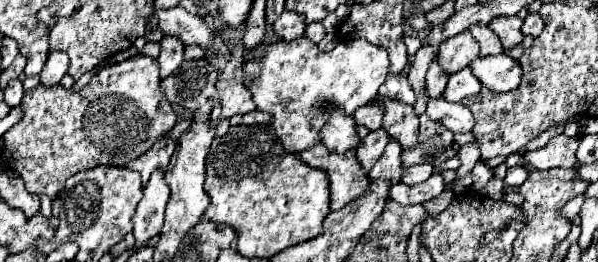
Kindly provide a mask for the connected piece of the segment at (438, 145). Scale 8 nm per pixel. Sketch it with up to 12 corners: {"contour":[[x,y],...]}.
{"contour":[[422,115],[418,145],[402,163],[434,161],[452,145],[452,131]]}

